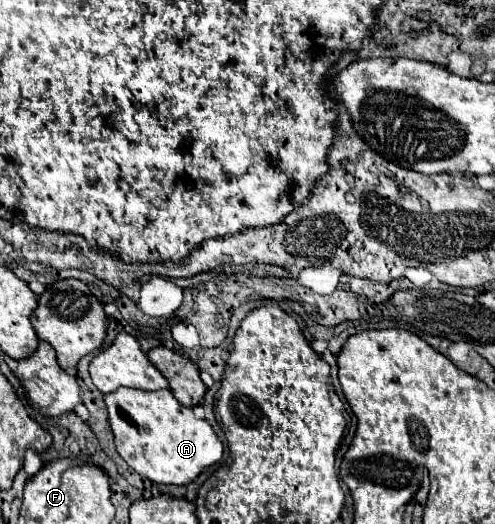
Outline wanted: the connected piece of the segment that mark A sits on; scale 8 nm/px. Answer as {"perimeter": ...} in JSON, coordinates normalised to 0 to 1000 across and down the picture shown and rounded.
{"perimeter":[[[236,740],[212,752],[212,771],[240,870],[273,901],[313,924],[382,924],[451,874],[451,847],[426,809],[394,798],[390,782],[366,775],[345,744],[293,748]]]}

